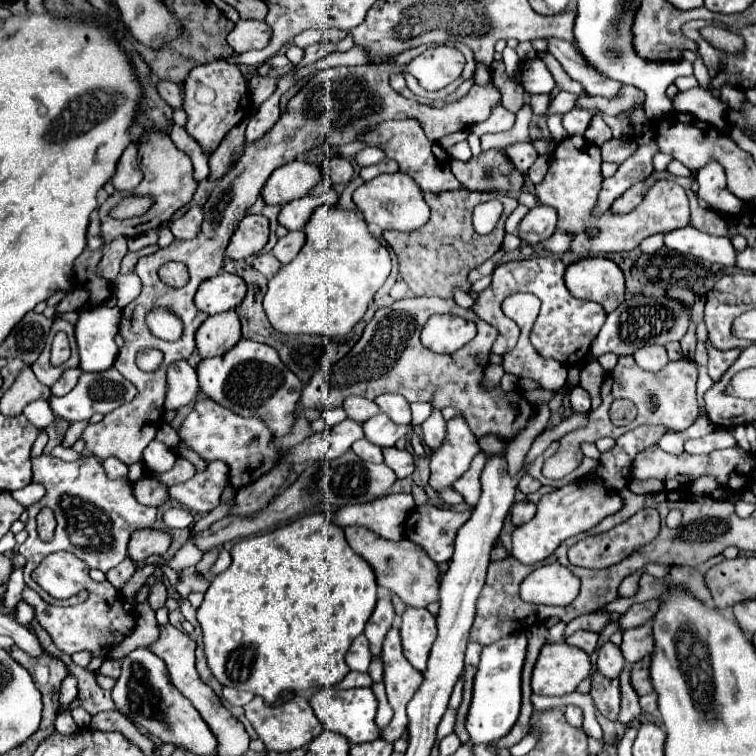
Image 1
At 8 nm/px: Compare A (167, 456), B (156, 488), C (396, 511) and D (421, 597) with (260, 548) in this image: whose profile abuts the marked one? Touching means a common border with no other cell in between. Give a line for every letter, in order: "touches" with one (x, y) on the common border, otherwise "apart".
A: apart
B: apart
C: touches (334, 521)
D: touches (361, 556)

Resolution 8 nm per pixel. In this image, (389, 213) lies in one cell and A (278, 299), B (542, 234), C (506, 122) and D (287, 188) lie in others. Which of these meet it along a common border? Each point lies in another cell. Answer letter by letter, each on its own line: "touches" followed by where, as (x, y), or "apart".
A: touches (364, 220)
B: apart
C: apart
D: apart

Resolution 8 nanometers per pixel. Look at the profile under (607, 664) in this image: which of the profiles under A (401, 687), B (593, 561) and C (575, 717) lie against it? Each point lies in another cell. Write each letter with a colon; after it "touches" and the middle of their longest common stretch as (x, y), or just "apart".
A: apart
B: apart
C: apart

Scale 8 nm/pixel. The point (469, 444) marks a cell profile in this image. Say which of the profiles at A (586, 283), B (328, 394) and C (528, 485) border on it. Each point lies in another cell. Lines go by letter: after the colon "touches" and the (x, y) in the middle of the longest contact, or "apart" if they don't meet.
A: apart
B: touches (469, 426)
C: apart

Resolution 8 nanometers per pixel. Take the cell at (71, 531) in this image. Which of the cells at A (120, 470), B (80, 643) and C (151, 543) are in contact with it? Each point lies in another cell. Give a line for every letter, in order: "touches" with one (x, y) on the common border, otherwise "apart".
A: touches (108, 476)
B: touches (56, 605)
C: touches (132, 536)

